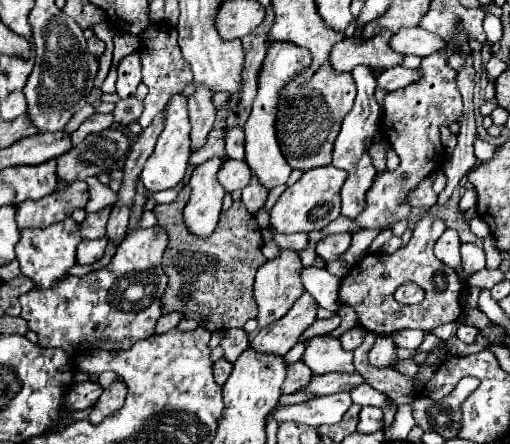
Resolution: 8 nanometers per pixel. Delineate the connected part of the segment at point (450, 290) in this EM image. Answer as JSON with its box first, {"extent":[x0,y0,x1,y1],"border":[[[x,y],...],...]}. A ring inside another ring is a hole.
{"extent":[338,217,462,335],"border":[[[422,217],[416,223],[414,235],[408,245],[400,247],[392,255],[368,253],[352,267],[352,271],[340,283],[338,297],[342,303],[354,307],[362,327],[380,335],[390,335],[400,329],[422,329],[430,333],[438,325],[456,321],[462,315],[460,277],[454,269],[440,263],[434,255],[434,244],[446,228],[444,221],[437,217]],[[408,281],[418,283],[426,291],[422,303],[402,305],[394,299],[394,291]]]}

